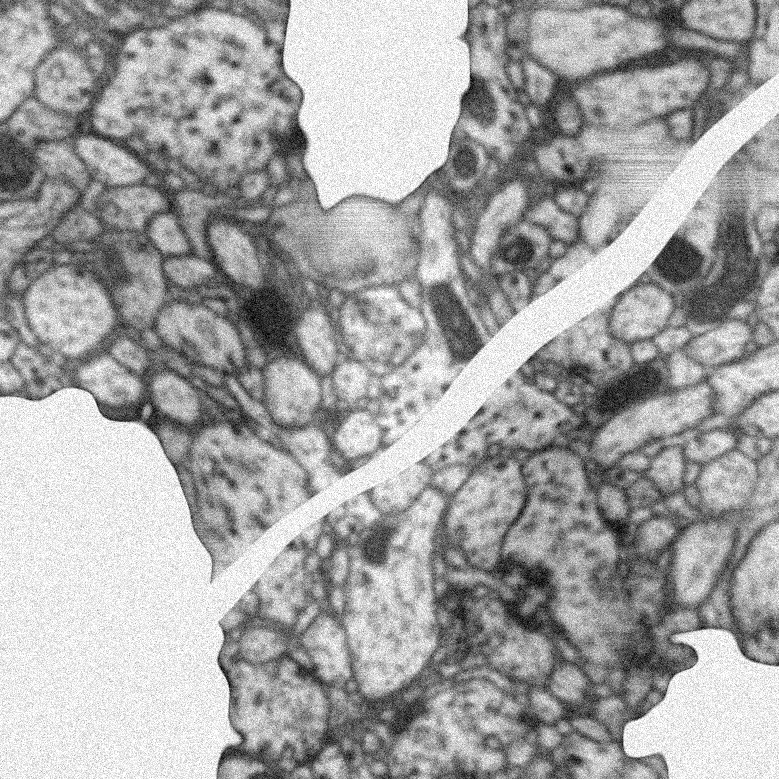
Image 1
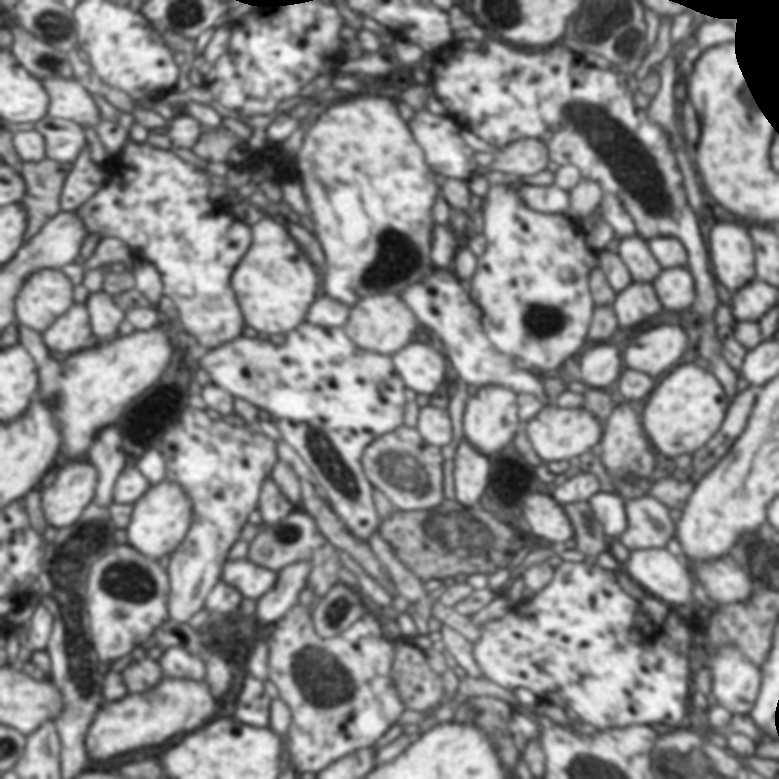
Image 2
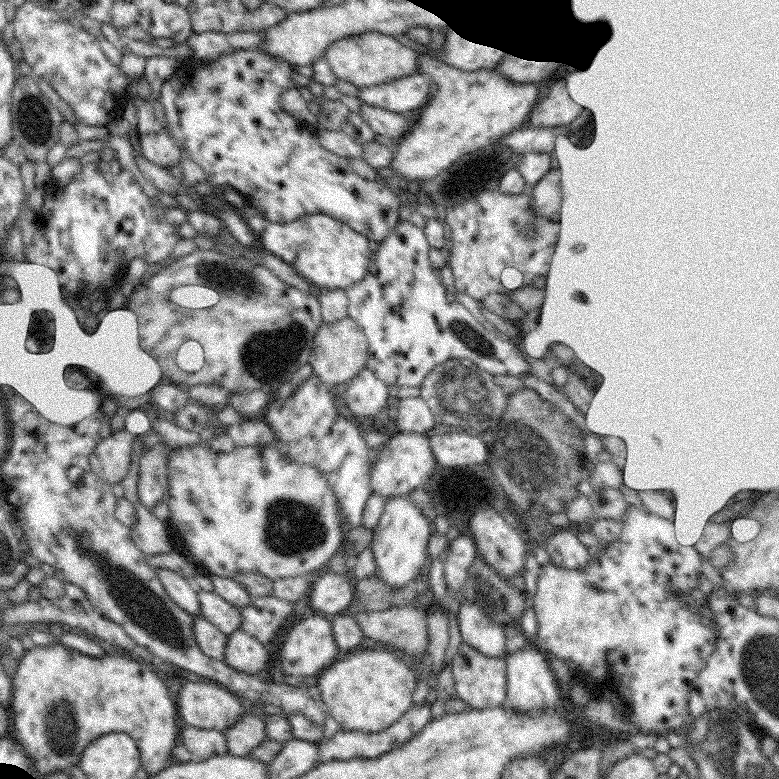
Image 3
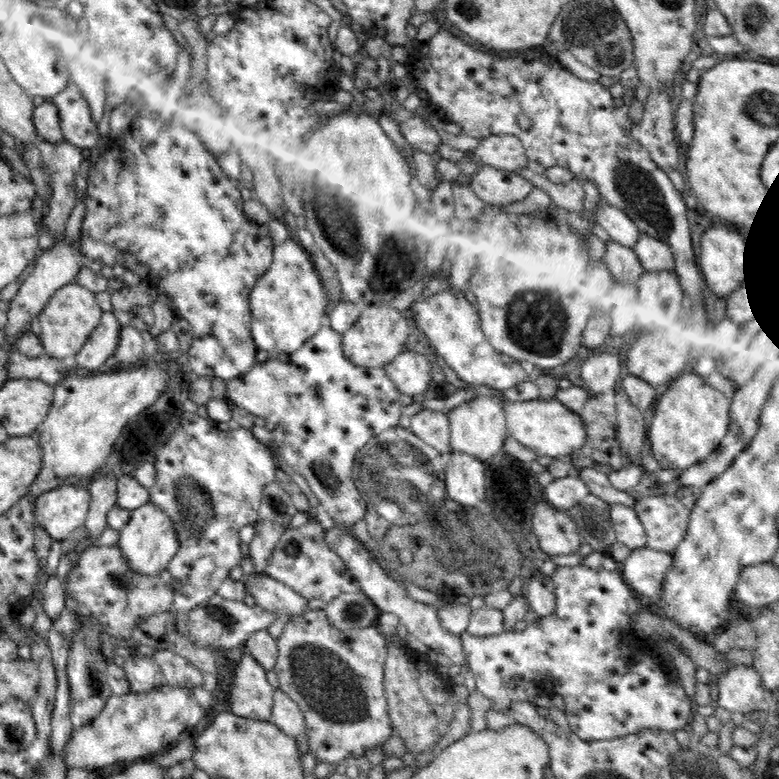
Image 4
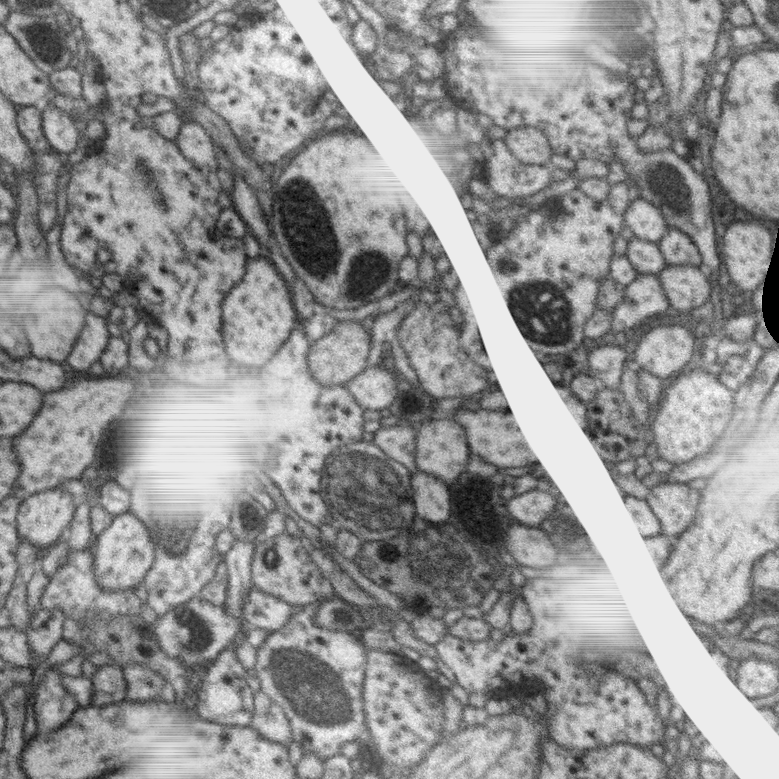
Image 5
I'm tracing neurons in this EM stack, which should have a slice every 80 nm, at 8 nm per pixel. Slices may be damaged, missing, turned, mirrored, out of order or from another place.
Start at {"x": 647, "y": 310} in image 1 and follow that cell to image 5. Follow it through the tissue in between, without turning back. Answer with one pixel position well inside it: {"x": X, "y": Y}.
{"x": 123, "y": 553}

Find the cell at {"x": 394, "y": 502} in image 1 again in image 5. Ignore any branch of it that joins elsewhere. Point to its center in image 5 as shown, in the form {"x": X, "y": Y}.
{"x": 340, "y": 357}

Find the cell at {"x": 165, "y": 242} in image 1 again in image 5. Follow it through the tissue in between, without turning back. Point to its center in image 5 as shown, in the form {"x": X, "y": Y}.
{"x": 638, "y": 517}

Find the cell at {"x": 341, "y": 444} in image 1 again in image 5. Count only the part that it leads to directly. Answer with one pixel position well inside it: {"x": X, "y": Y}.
{"x": 374, "y": 389}

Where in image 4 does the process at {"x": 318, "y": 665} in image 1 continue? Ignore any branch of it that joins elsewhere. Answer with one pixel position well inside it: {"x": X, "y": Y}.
{"x": 416, "y": 131}

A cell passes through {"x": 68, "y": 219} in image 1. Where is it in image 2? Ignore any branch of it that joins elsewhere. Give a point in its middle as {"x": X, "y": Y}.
{"x": 672, "y": 493}

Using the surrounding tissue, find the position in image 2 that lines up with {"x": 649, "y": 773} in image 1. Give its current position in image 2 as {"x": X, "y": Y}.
{"x": 113, "y": 77}

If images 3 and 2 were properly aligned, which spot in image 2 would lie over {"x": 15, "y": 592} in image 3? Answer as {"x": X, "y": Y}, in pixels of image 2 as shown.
{"x": 656, "y": 54}

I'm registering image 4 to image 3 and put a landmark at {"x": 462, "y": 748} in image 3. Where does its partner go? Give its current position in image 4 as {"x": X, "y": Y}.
{"x": 727, "y": 520}

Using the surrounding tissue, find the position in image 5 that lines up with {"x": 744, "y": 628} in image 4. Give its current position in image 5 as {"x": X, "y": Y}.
{"x": 755, "y": 613}

